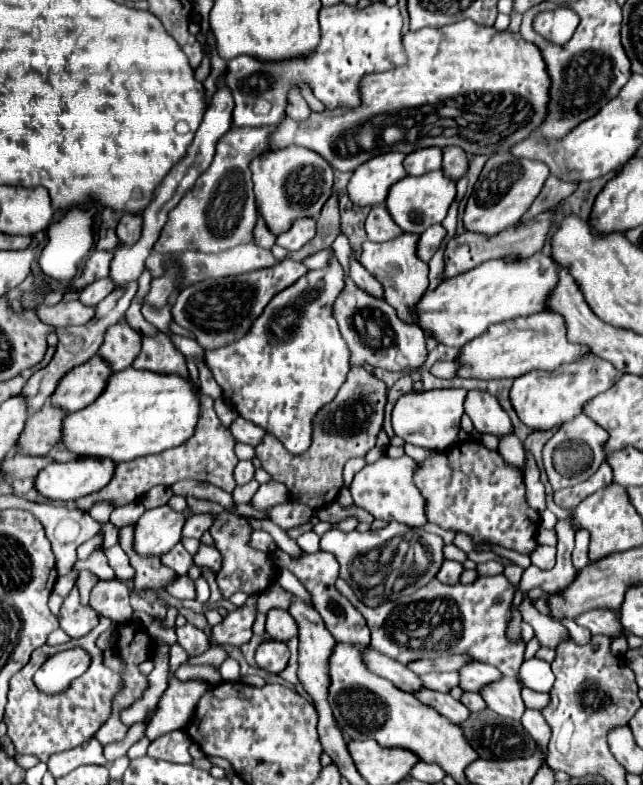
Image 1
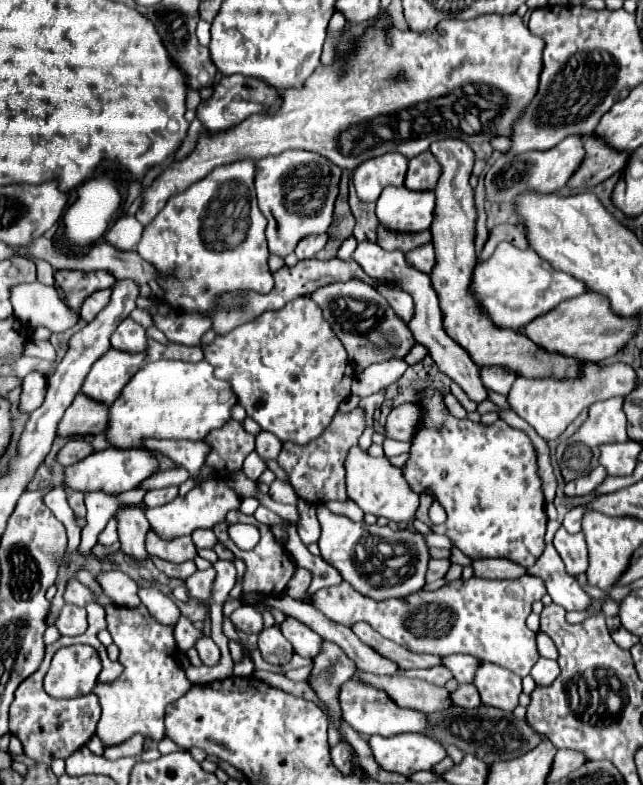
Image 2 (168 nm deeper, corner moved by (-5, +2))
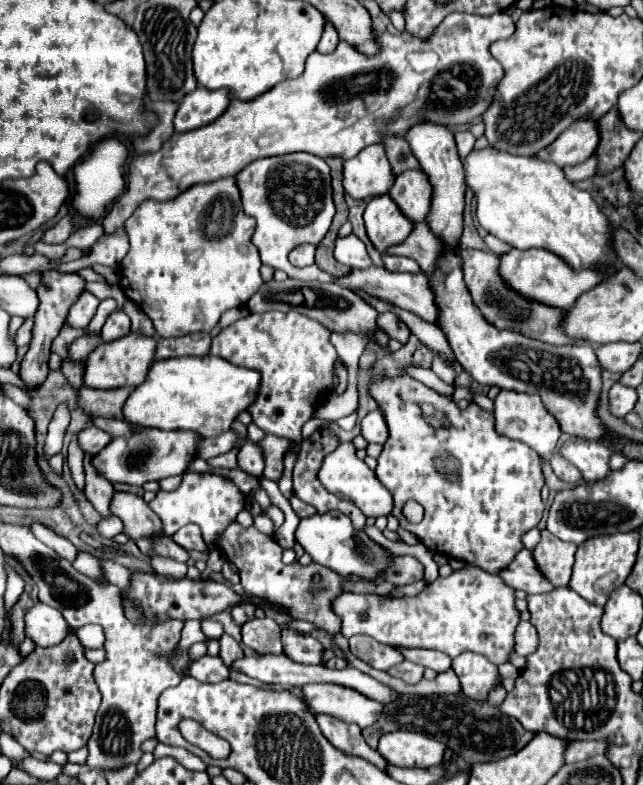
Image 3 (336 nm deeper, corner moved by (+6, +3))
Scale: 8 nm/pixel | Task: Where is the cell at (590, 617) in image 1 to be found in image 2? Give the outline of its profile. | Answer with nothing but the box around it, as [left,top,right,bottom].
[527,543,593,615]

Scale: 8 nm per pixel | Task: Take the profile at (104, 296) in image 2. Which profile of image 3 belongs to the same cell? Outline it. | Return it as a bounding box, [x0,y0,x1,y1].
[68,292,100,328]

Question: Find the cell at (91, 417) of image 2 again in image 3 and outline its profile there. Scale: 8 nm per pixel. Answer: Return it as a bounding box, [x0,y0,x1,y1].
[78,386,134,420]

